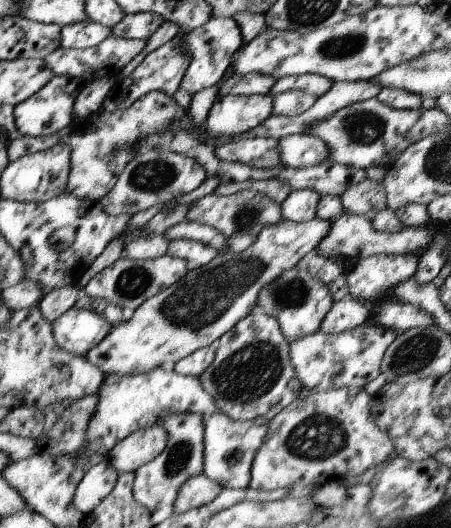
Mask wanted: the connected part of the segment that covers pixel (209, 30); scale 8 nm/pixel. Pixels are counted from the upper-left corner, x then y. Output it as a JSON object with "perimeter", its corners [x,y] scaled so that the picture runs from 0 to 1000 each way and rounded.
{"perimeter":[[[468,32],[455,45],[421,55],[406,64],[410,95],[424,102],[424,117],[401,148],[395,167],[419,174],[426,182],[432,174],[481,159],[512,121],[512,106],[534,87],[534,59],[514,34]]]}

